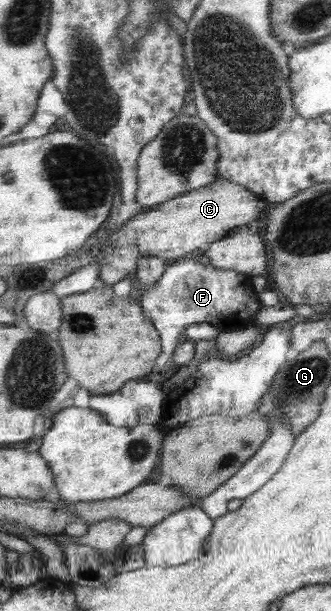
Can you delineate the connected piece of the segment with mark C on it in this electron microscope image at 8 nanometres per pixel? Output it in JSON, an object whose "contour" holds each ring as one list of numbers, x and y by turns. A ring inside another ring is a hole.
{"contour":[[219,177,215,183,188,194,162,203,160,206,145,209,116,230,117,241,113,252,100,257,100,280,111,286,127,277,127,273,137,273,140,257,145,254,161,256,168,265,189,257,193,251,207,251,211,243,227,237,231,229,247,223,256,223,270,203,261,199,250,189]]}

